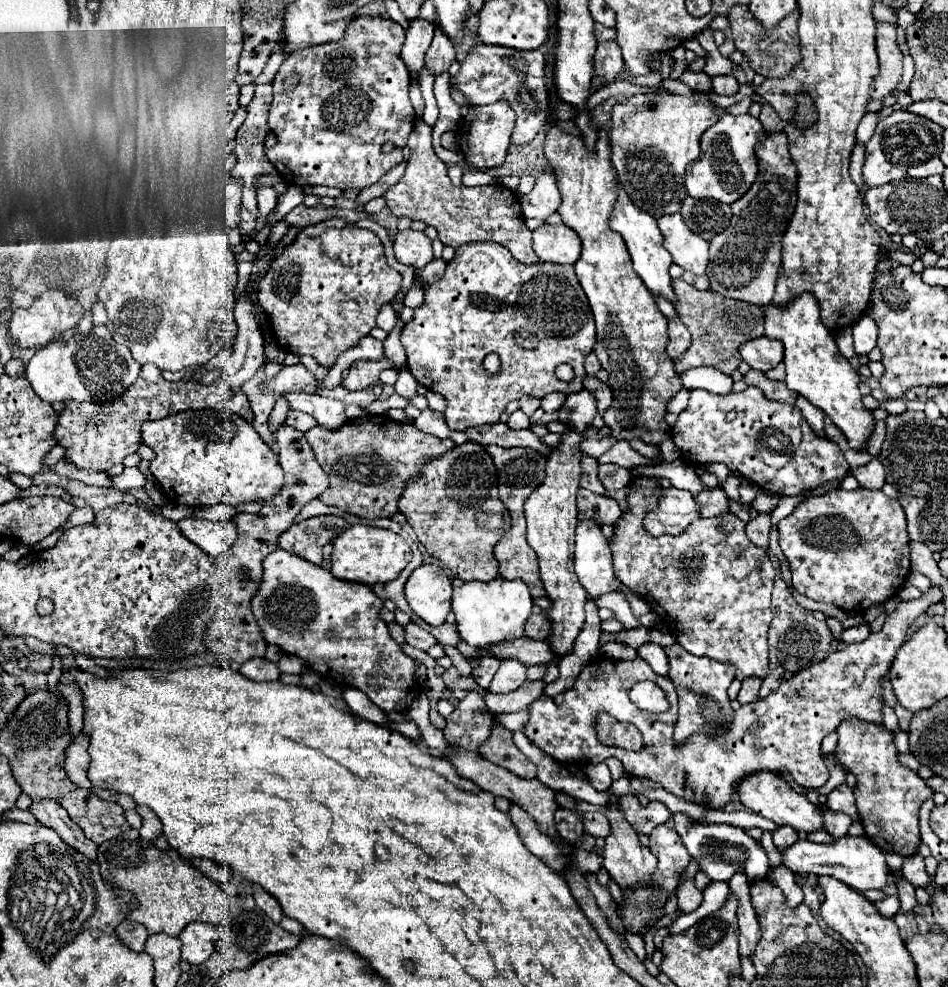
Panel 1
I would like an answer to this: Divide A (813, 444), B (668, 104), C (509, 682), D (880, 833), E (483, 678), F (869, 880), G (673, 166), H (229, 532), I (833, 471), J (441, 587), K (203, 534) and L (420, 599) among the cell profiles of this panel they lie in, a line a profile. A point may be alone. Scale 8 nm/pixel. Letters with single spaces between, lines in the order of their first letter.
A I
B G
C
D
E
F
H K
J L

